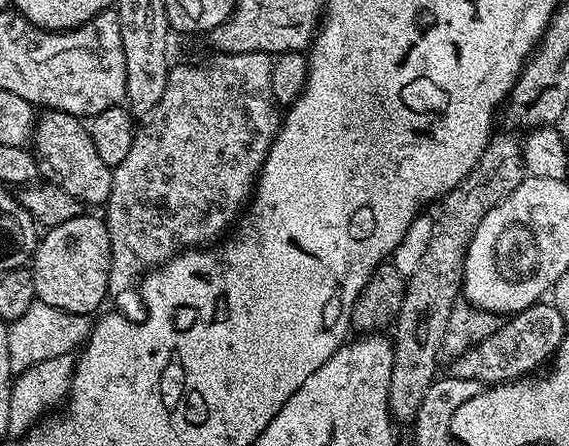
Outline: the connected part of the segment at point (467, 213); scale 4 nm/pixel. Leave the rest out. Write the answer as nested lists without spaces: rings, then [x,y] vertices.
[[[501,131],[495,132],[476,167],[472,167],[470,174],[437,206],[438,214],[430,225],[426,246],[414,270],[408,273],[404,303],[392,327],[394,349],[388,401],[393,420],[411,422],[419,411],[426,390],[436,379],[438,357],[442,355],[450,313],[462,293],[464,259],[472,235],[480,227],[484,215],[508,199],[527,175],[526,165],[522,162],[522,141]]]

